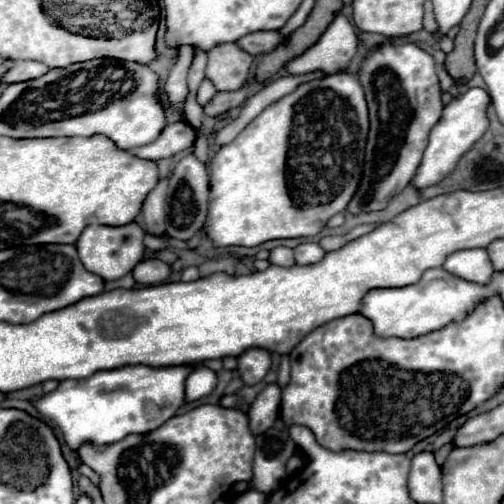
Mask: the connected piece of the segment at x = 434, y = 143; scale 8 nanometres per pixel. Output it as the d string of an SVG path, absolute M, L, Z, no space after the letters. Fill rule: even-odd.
M470 89L468 93L464 93L458 99L452 99L448 103L448 107L444 109L440 121L432 127L430 131L430 139L428 139L428 147L424 151L422 163L412 179L412 187L422 191L426 187L432 187L436 183L440 183L442 179L446 179L456 163L460 161L460 157L484 135L484 131L488 129L488 117L486 117L486 107L490 103L490 97L484 89Z

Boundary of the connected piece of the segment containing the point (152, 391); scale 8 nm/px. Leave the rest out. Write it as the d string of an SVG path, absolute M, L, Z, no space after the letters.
M128 365L120 369L100 371L86 379L60 381L58 389L34 399L36 409L52 419L64 433L70 449L92 441L96 445L110 445L130 433L148 433L164 425L186 399L186 379L194 365L172 365L152 369L148 365Z

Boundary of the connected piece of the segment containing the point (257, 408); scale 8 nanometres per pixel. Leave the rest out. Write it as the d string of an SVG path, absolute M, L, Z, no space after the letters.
M270 383L264 391L258 393L254 403L250 405L250 429L254 435L266 433L280 413L280 387L278 383Z

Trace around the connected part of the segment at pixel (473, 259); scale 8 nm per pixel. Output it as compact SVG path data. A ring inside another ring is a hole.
M486 249L456 251L448 257L448 261L444 263L444 269L460 279L466 279L478 285L488 285L494 273L492 263L488 261Z

